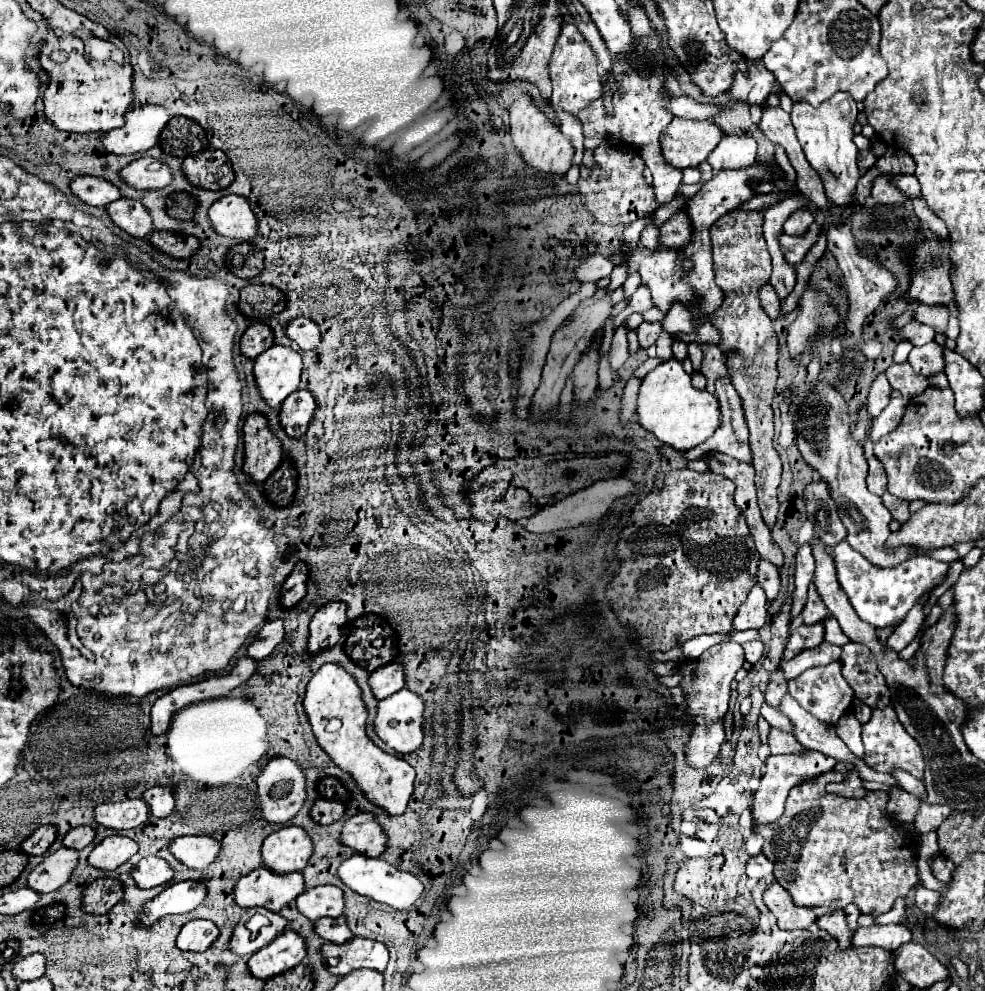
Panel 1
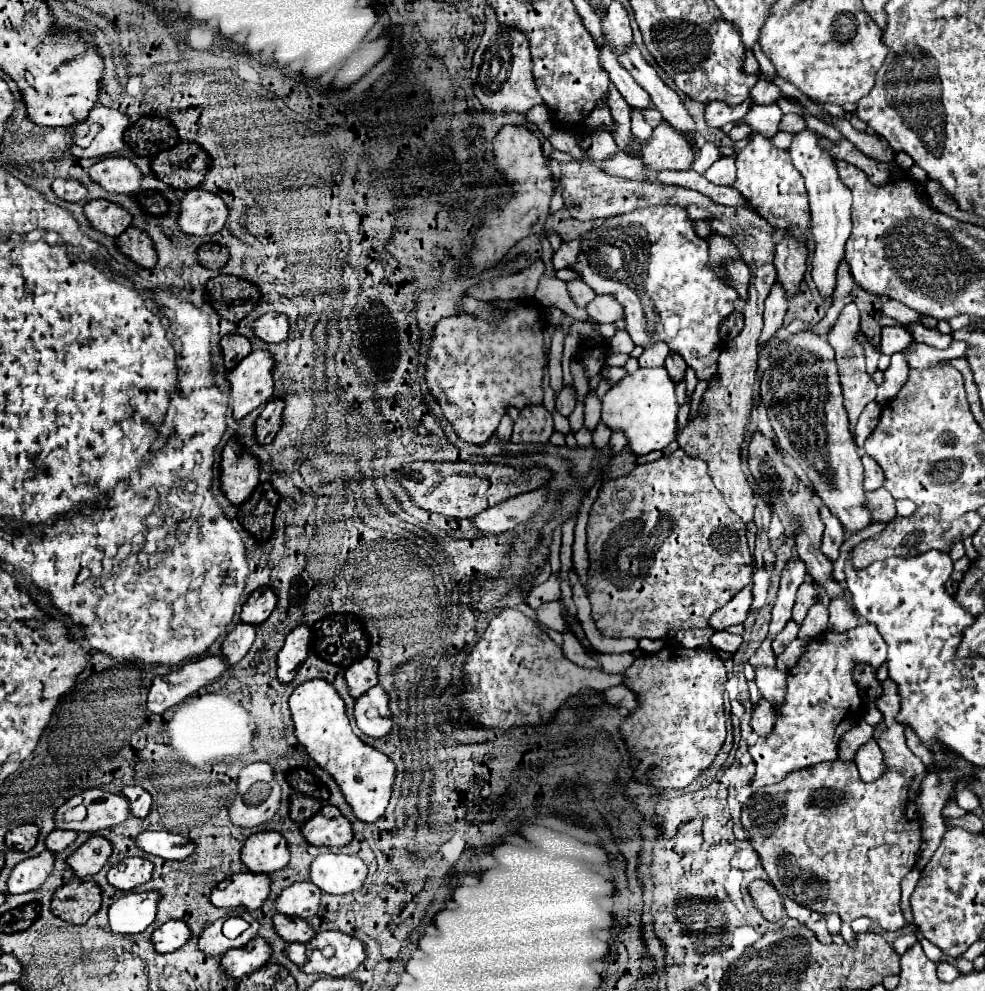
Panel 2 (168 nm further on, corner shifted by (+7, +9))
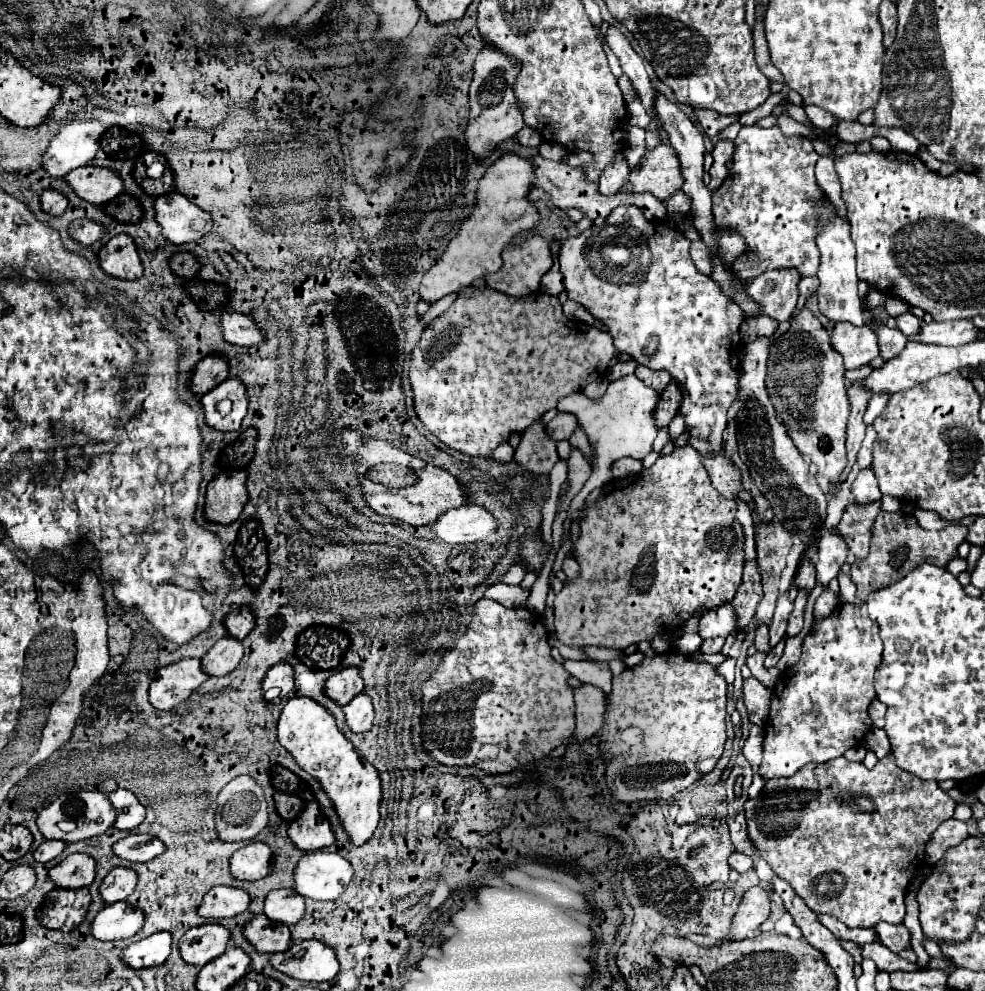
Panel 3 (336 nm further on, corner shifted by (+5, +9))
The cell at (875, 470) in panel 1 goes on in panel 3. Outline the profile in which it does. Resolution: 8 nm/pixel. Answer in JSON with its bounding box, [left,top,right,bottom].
[852,467,882,505]

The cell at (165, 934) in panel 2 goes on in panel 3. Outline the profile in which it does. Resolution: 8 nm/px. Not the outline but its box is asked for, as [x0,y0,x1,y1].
[122,931,172,967]

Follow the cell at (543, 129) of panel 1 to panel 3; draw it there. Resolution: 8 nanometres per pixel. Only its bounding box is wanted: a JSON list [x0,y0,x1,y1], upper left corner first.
[420,151,540,301]

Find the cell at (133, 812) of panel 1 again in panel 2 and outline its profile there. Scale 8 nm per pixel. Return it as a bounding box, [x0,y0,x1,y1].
[54,789,130,833]

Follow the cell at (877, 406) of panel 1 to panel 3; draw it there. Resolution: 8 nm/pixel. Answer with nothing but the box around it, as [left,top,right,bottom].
[832,323,878,369]

